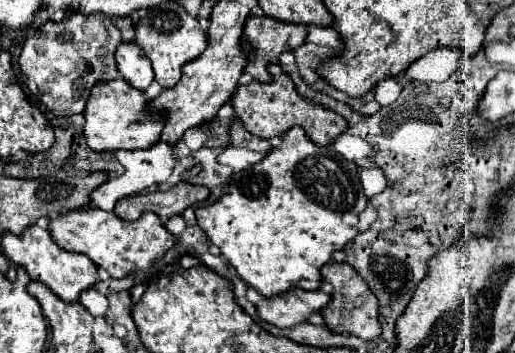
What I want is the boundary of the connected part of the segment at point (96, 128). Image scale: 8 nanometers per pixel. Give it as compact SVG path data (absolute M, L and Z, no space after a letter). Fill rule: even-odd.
M115 78L109 82L99 82L91 88L91 96L87 98L85 116L85 140L91 150L143 150L151 148L163 130L163 116L151 116L147 112L147 98L143 92L127 84L123 78Z

